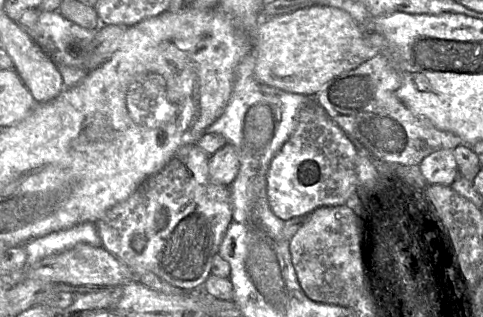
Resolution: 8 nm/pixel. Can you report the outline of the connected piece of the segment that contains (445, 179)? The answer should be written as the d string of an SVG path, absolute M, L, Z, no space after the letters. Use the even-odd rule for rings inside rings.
M441 149L427 155L420 163L420 170L428 184L451 186L459 176L453 149Z

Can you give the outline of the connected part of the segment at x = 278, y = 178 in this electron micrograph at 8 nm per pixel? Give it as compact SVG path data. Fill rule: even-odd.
M311 98L300 109L297 125L271 160L267 173L267 197L272 212L283 221L307 216L322 206L348 205L358 210L357 148L349 136Z

